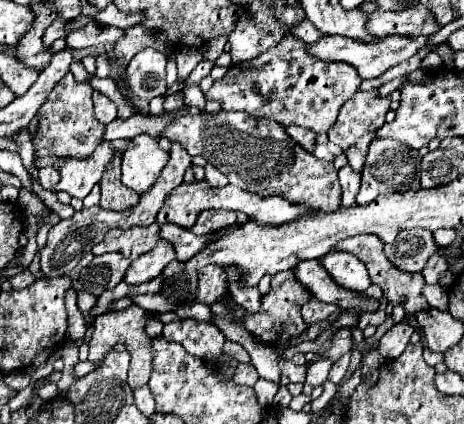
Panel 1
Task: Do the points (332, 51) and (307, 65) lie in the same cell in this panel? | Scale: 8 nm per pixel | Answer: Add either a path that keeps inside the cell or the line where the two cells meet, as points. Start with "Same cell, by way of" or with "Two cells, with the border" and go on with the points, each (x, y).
Two cells, with the border (310, 45), (309, 54), (325, 62), (344, 62), (350, 64), (354, 69), (357, 69), (359, 76), (364, 79)

